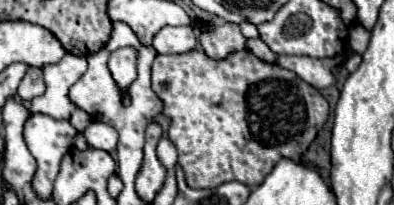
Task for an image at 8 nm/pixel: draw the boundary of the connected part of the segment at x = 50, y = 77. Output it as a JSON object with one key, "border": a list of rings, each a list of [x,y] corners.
{"border":[[[66,53],[56,65],[44,65],[42,75],[46,91],[30,101],[32,113],[44,113],[54,119],[68,119],[76,105],[68,99],[68,89],[84,75],[86,57]]]}

